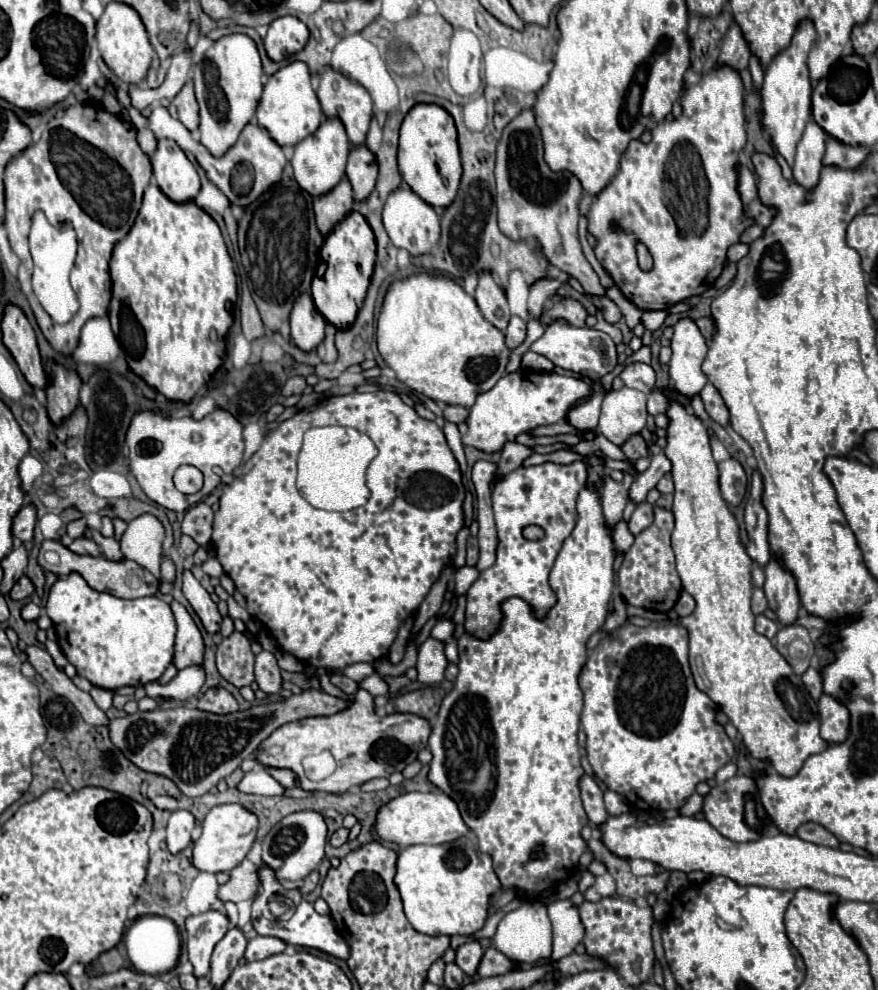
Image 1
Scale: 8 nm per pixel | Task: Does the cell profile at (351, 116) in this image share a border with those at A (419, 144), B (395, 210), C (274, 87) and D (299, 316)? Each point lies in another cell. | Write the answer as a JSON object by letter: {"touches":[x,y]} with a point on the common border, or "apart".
{"A":"apart","B":"apart","C":{"touches":[319,104]},"D":"apart"}

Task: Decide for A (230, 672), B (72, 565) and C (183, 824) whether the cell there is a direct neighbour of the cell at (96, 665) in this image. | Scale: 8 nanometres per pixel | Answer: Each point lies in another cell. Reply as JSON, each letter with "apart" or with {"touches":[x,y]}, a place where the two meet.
{"A":"apart","B":{"touches":[104,592]},"C":"apart"}

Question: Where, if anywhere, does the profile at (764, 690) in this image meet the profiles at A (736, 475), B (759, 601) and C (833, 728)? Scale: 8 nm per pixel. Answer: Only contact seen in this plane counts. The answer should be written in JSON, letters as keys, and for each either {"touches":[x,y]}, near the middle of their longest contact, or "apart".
{"A":{"touches":[720,492]},"B":{"touches":[750,603]},"C":{"touches":[819,725]}}

